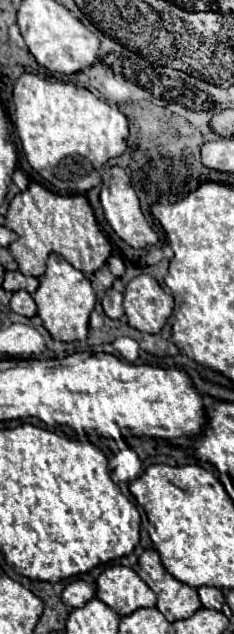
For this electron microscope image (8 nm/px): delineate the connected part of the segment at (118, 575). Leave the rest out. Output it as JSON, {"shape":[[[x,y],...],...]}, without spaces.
{"shape":[[[123,565],[107,567],[97,579],[97,599],[109,605],[117,615],[125,617],[141,607],[155,607],[157,597],[147,583]]]}

